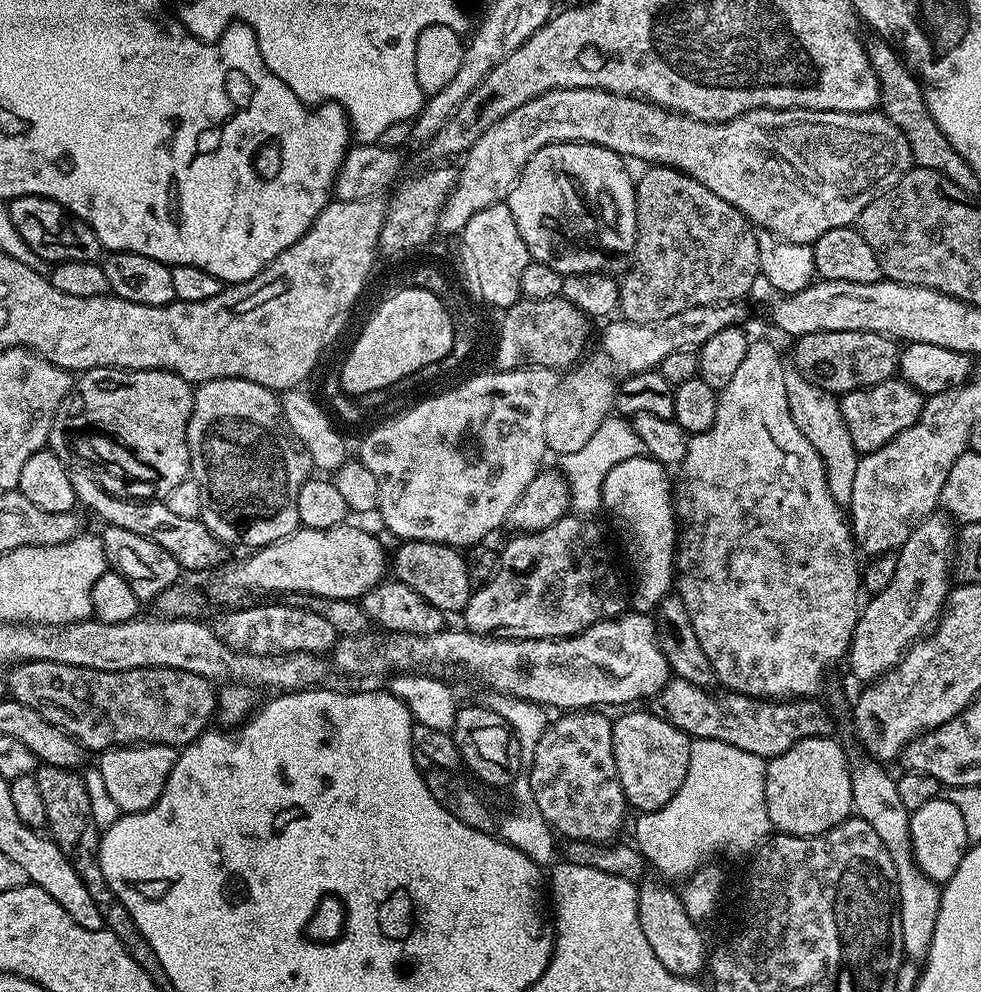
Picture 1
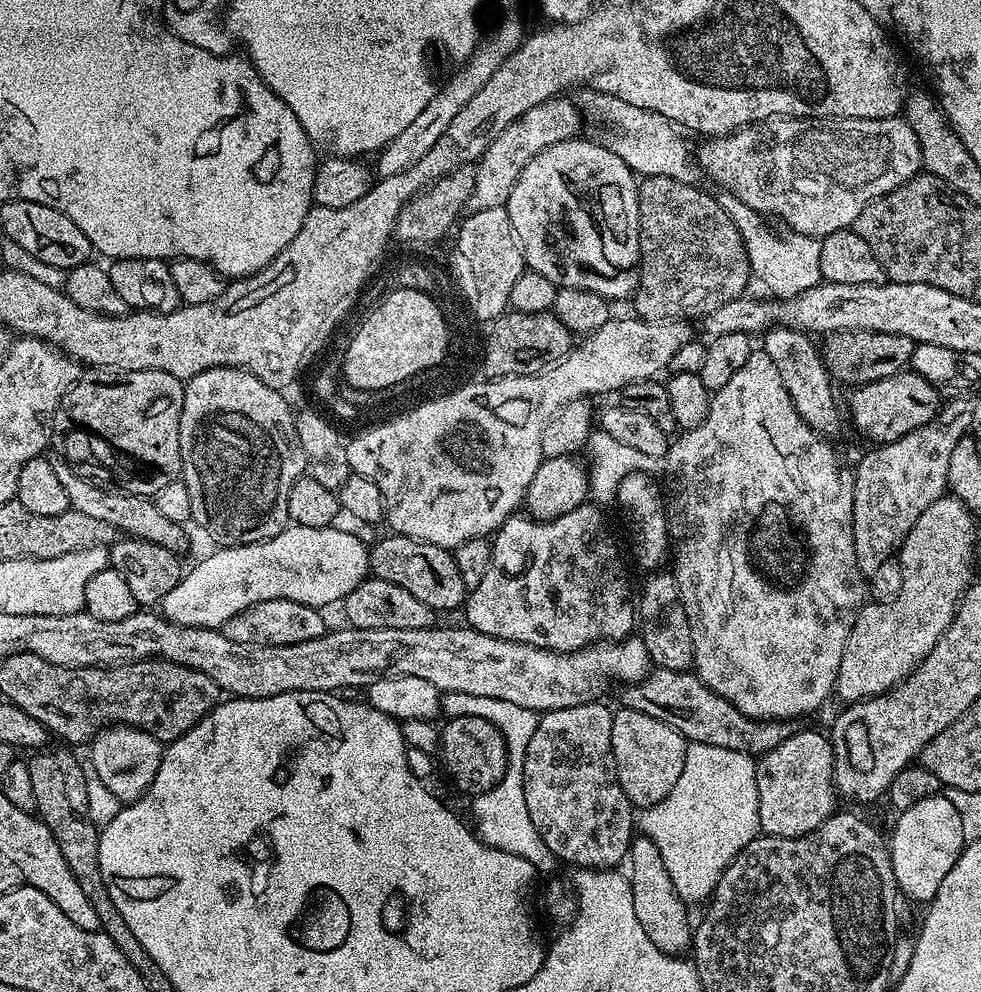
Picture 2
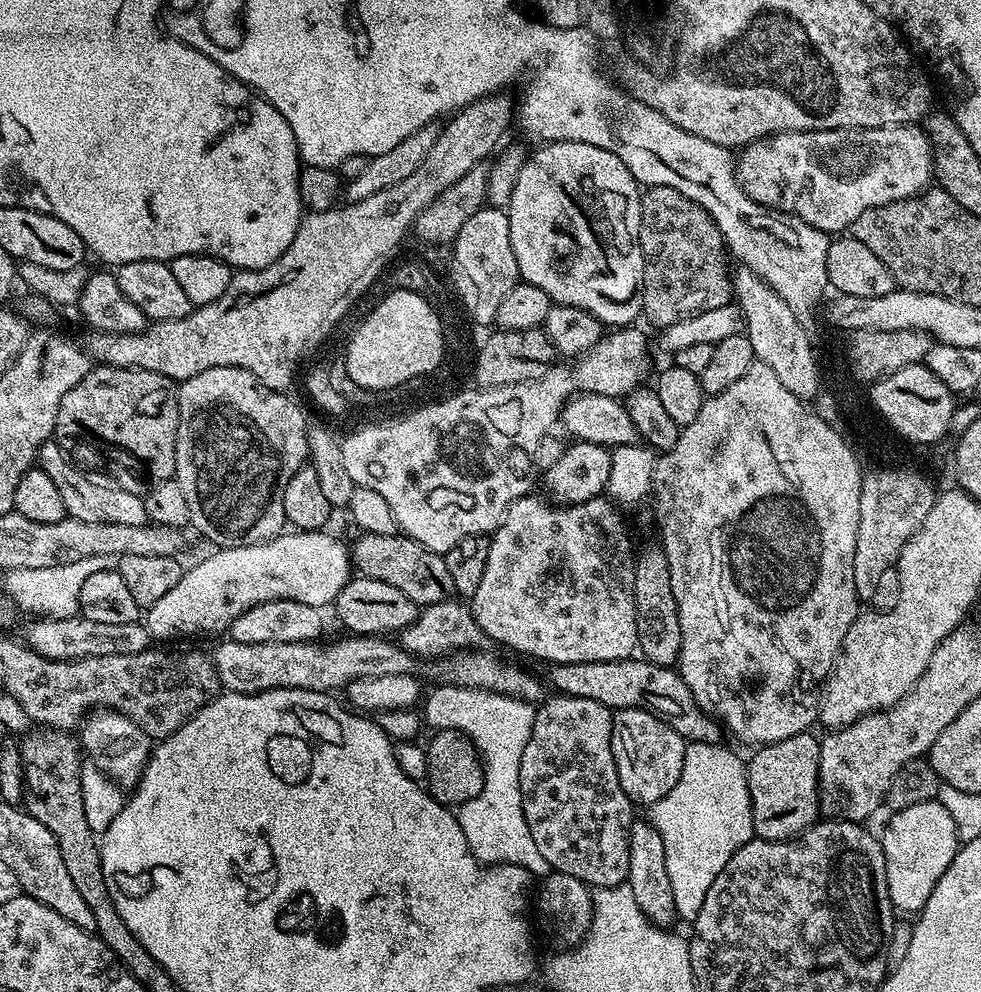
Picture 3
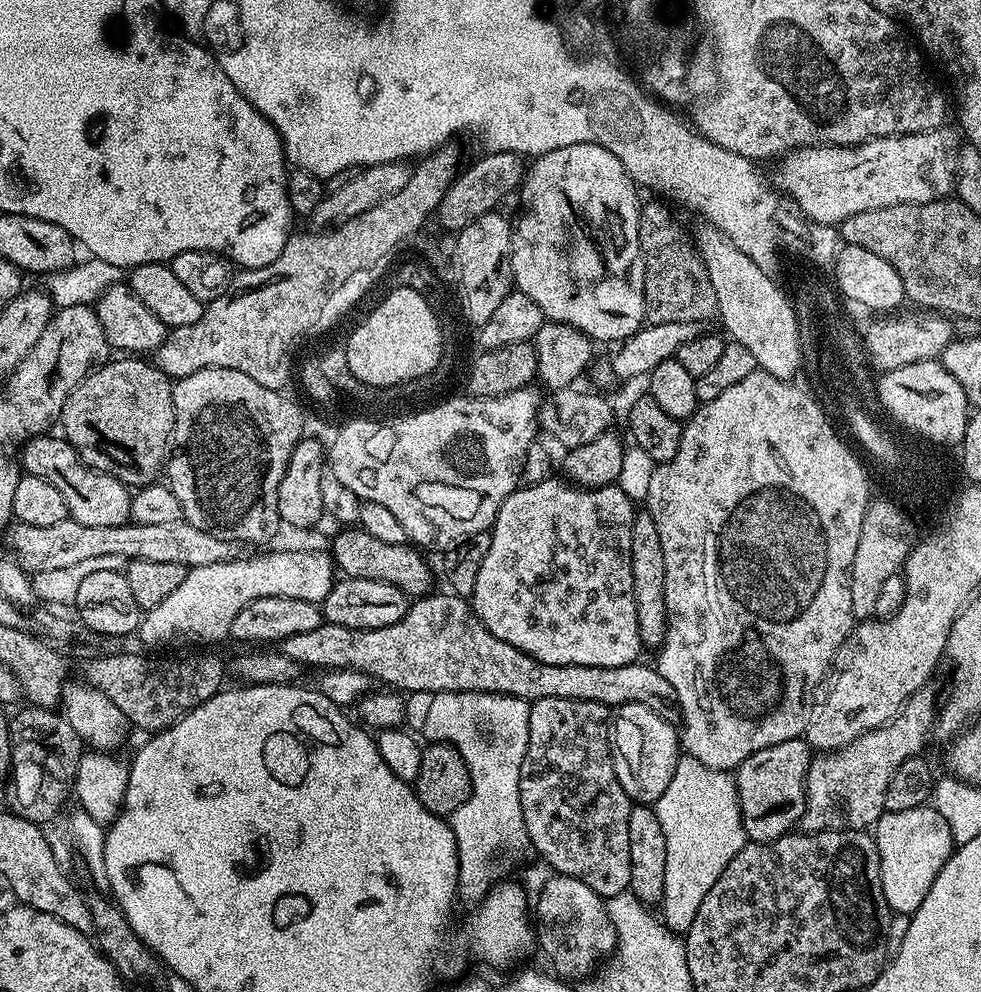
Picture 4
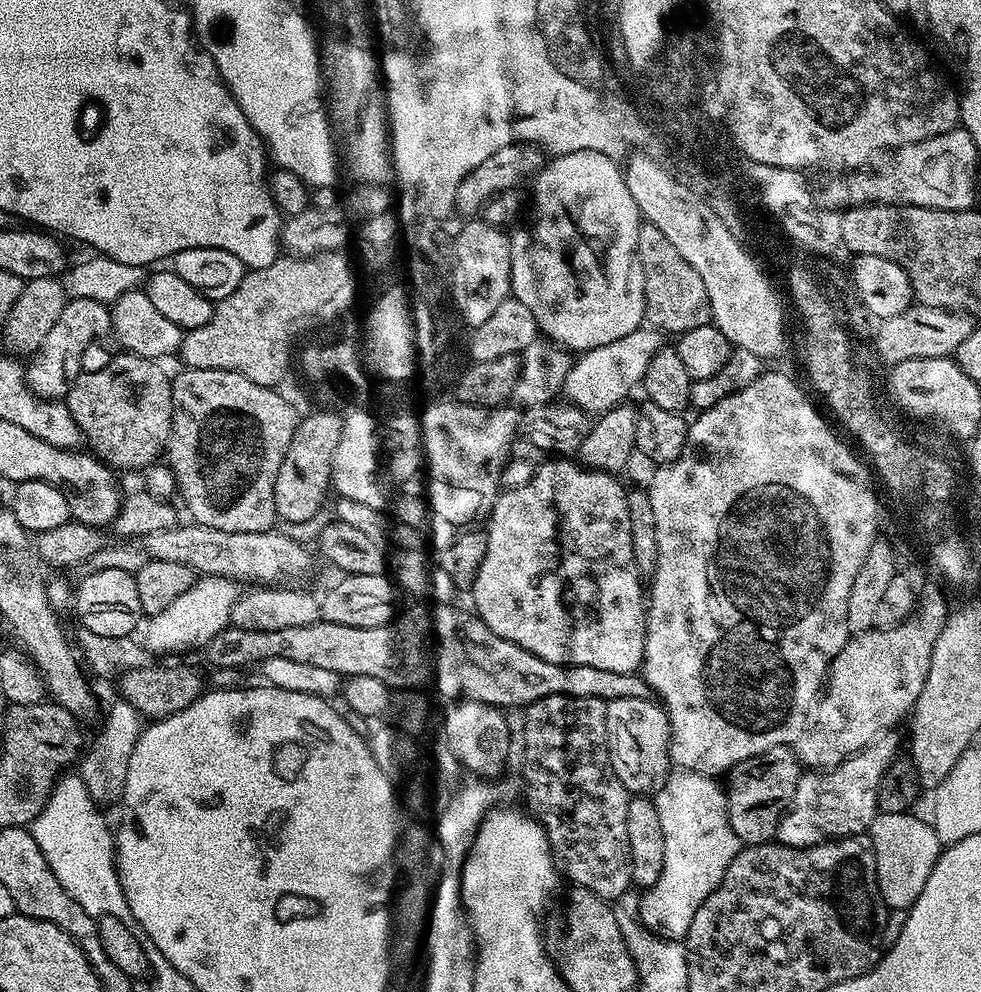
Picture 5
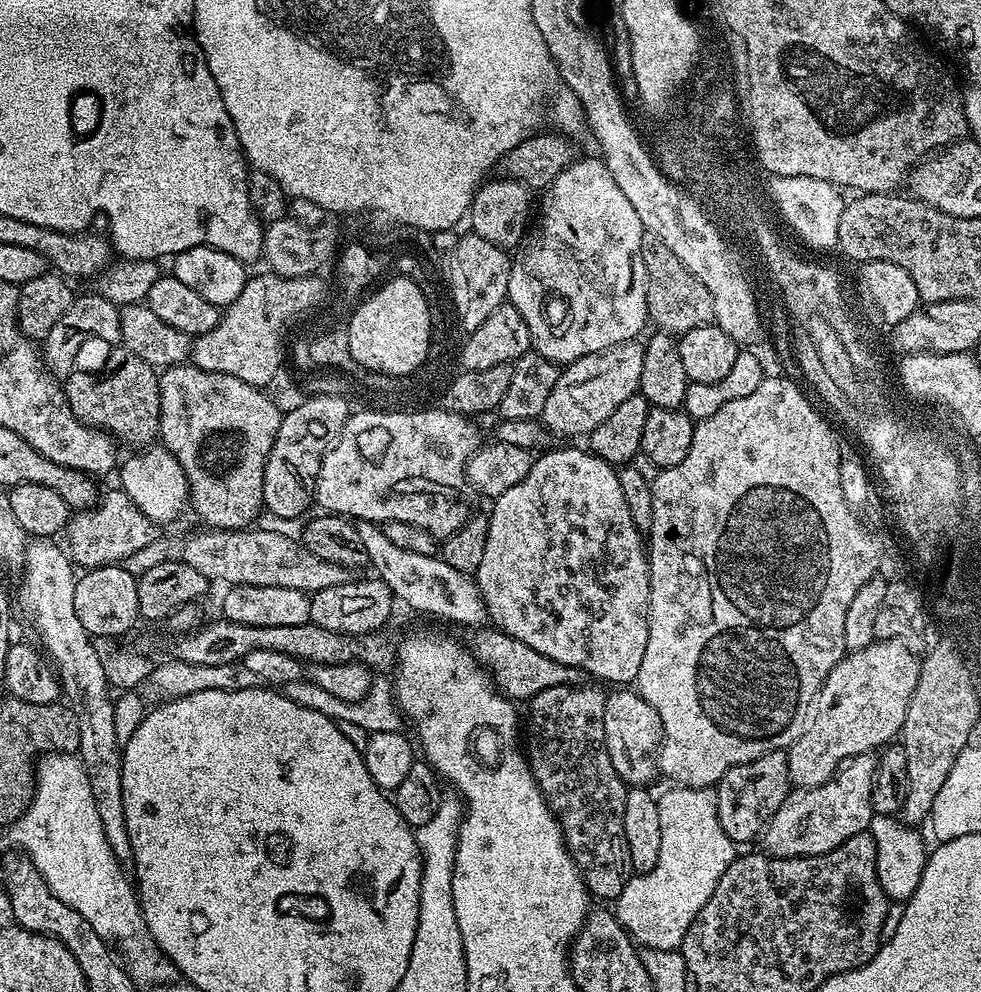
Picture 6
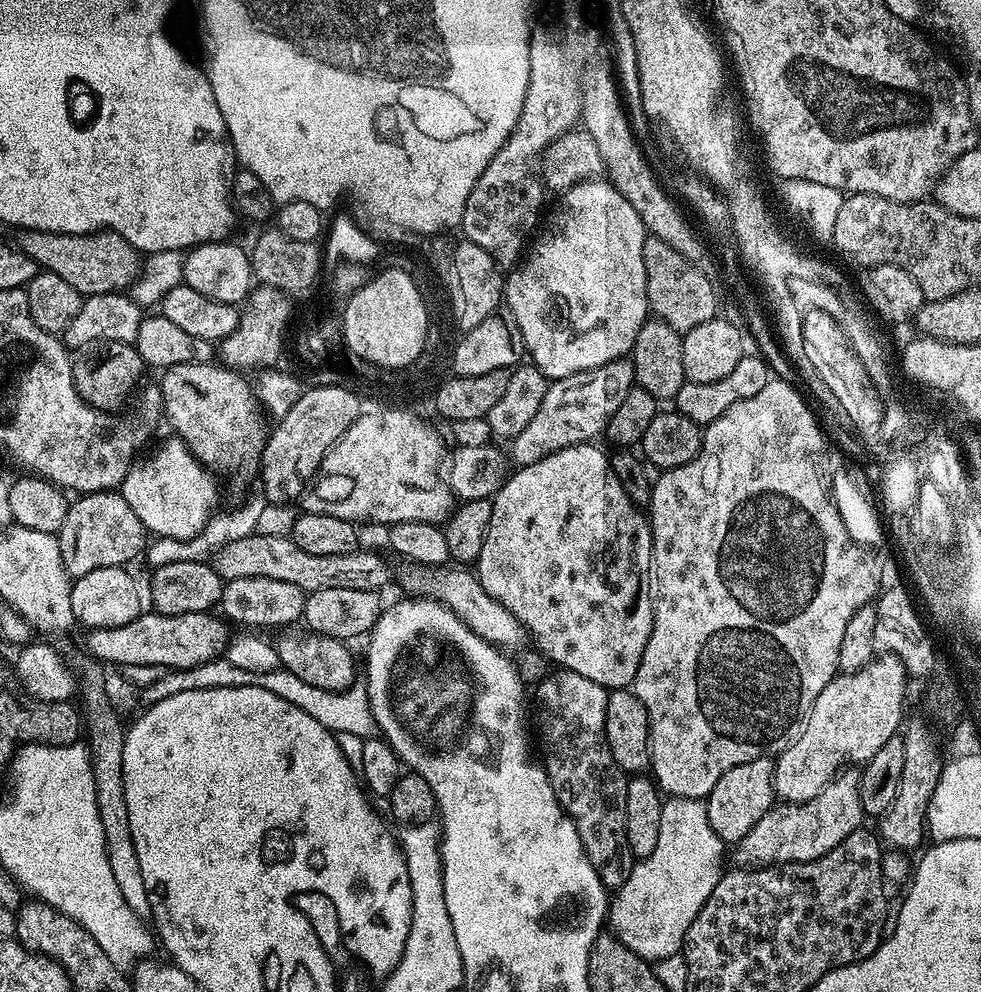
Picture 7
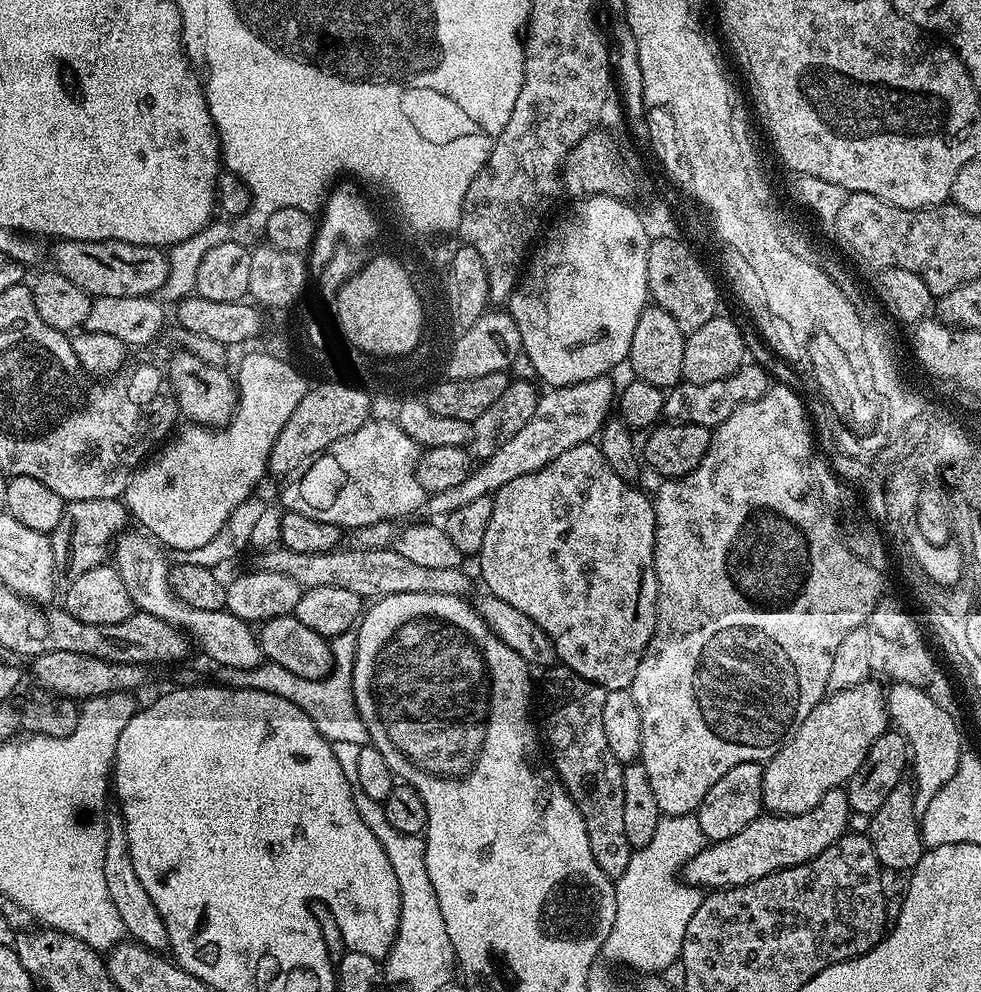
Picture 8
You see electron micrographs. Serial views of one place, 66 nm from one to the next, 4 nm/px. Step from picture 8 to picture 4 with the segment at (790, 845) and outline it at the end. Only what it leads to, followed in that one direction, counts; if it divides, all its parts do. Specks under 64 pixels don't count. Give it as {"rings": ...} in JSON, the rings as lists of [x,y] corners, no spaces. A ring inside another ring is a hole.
{"rings":[[[932,686],[922,687],[882,726],[835,752],[813,755],[806,778],[806,806],[799,827],[805,832],[871,829],[885,813],[886,786],[890,786],[894,770],[898,770],[906,758],[925,751],[924,743],[933,735],[937,711],[935,690]]]}

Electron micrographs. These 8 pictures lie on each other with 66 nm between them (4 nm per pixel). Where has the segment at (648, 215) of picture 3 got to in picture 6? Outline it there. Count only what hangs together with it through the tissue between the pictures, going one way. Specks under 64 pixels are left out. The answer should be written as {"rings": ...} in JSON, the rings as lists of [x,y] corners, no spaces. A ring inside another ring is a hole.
{"rings":[[[644,233],[640,243],[639,267],[642,269],[643,279],[646,281],[646,306],[648,319],[661,332],[669,334],[683,334],[694,330],[694,326],[706,326],[714,321],[714,302],[710,302],[710,293],[706,286],[674,254],[670,246],[654,238],[654,234]]]}

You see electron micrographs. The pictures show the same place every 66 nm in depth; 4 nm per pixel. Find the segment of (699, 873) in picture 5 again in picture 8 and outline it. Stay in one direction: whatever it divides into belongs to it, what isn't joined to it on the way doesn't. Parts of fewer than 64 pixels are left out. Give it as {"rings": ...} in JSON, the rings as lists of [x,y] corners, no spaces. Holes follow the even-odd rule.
{"rings":[[[661,815],[658,830],[654,830],[654,838],[650,838],[644,848],[635,849],[630,858],[630,866],[626,866],[626,874],[615,877],[616,913],[614,926],[604,943],[605,957],[609,956],[628,968],[637,968],[640,974],[660,974],[666,966],[679,961],[682,942],[686,938],[686,926],[690,926],[690,918],[694,918],[694,913],[698,910],[702,892],[691,884],[681,882],[678,877],[690,862],[690,858],[697,856],[705,846],[702,826],[698,826],[695,815]]]}

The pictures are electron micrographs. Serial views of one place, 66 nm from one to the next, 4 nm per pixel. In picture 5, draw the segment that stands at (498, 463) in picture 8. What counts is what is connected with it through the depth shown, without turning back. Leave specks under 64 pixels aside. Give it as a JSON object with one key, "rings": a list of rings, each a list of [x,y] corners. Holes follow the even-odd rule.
{"rings":[[[641,326],[626,334],[626,338],[618,338],[618,342],[606,342],[606,346],[579,353],[564,383],[563,395],[567,403],[589,414],[603,414],[617,408],[629,399],[632,388],[641,387],[646,366],[650,366],[654,354],[665,344],[665,333],[659,328]]]}

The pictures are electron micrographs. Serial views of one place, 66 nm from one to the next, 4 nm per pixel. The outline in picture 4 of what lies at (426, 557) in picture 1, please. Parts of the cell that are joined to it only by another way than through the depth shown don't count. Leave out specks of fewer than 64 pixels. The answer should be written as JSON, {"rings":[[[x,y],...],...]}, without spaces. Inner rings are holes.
{"rings":[[[344,526],[339,531],[332,540],[330,555],[333,565],[339,571],[341,568],[347,579],[386,582],[390,586],[401,588],[409,598],[427,596],[433,591],[432,568],[424,561],[425,553],[419,547],[411,543],[378,542],[378,538],[374,538],[359,526]]]}

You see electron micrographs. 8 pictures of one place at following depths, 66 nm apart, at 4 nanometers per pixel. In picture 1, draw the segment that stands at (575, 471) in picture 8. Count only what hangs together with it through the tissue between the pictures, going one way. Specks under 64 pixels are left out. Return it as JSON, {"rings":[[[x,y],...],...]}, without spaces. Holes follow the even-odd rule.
{"rings":[[[569,514],[561,518],[554,526],[550,526],[541,532],[521,532],[513,535],[513,540],[508,540],[504,548],[499,549],[500,565],[490,578],[490,582],[479,585],[473,591],[472,597],[468,599],[468,605],[464,607],[462,619],[463,627],[467,631],[478,634],[479,636],[497,636],[498,638],[510,638],[511,640],[559,640],[561,636],[573,636],[578,634],[583,628],[594,626],[603,620],[613,620],[615,616],[622,616],[626,611],[624,605],[624,592],[620,589],[620,580],[616,577],[616,568],[612,565],[612,560],[608,557],[608,548],[604,545],[604,536],[600,533],[600,528],[595,524],[595,519],[581,518],[576,514]]]}

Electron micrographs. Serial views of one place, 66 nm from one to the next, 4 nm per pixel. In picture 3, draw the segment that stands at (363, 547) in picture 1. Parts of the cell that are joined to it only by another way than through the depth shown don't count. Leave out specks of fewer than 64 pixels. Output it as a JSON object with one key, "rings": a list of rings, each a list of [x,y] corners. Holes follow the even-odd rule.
{"rings":[[[288,530],[261,544],[212,550],[205,560],[185,571],[178,586],[146,609],[149,637],[168,640],[171,636],[225,631],[231,629],[238,614],[271,600],[306,602],[306,606],[318,609],[331,605],[354,569],[349,545],[326,533]]]}

